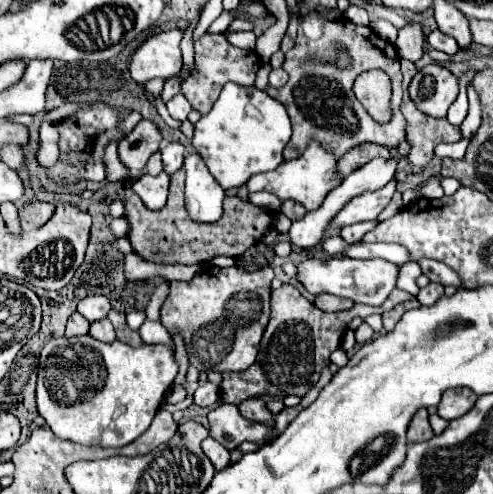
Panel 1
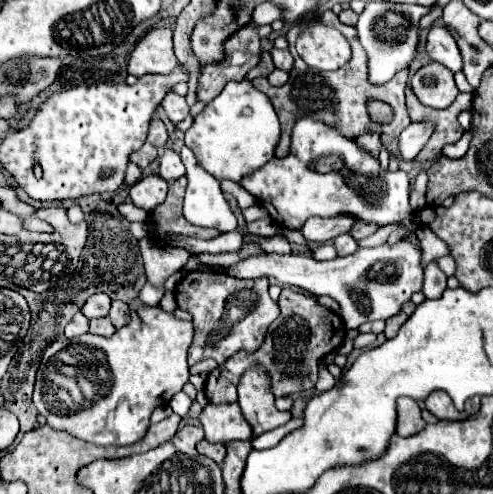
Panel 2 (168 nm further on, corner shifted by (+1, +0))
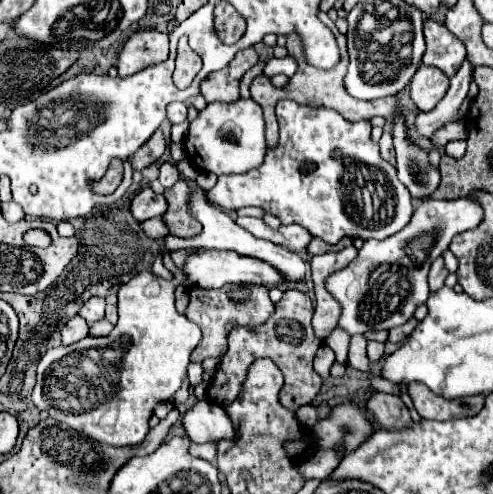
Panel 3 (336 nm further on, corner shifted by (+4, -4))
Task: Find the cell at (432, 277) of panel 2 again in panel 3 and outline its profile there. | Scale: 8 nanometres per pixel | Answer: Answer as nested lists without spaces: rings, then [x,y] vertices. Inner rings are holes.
[[[436,258],[432,268],[430,268],[430,274],[428,274],[428,284],[430,284],[430,292],[436,292],[440,286],[444,286],[444,280],[448,276],[448,270],[442,262],[442,258]]]

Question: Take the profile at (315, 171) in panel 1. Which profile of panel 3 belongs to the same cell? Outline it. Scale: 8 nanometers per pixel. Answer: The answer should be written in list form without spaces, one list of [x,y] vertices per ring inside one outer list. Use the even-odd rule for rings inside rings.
[[[280,100],[276,104],[276,116],[280,124],[280,142],[278,148],[268,150],[264,164],[256,170],[244,174],[228,174],[220,176],[216,186],[208,190],[208,200],[224,210],[238,210],[244,206],[260,206],[268,214],[276,216],[284,226],[300,224],[308,228],[314,236],[320,236],[326,242],[336,244],[340,238],[362,238],[362,240],[384,240],[396,232],[400,232],[412,218],[414,206],[409,190],[397,177],[396,168],[380,158],[378,144],[370,140],[370,122],[348,122],[338,112],[328,108],[306,108],[292,100]],[[360,164],[368,164],[379,168],[387,177],[394,194],[358,194],[358,184],[350,178],[350,170]]]

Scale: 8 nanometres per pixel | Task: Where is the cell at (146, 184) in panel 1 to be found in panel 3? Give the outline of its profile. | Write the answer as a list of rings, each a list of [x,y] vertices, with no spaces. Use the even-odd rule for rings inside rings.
[[[150,186],[142,188],[132,204],[130,204],[130,210],[132,210],[132,216],[136,220],[148,220],[148,218],[156,218],[156,216],[162,216],[166,212],[166,200],[162,194],[156,194]]]

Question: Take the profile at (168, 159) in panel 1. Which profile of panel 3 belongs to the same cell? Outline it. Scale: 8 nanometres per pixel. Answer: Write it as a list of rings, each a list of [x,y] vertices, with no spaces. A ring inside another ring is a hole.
[[[162,162],[160,164],[160,178],[158,180],[160,180],[160,184],[164,188],[174,186],[178,182],[178,178],[180,178],[180,174],[178,174],[178,170],[176,170],[174,164],[170,164],[170,162]]]

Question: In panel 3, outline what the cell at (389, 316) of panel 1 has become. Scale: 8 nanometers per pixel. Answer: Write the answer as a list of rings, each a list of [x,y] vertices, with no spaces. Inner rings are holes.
[[[416,318],[408,320],[408,324],[402,324],[402,326],[392,328],[392,330],[390,330],[388,340],[390,340],[390,342],[402,342],[402,340],[406,340],[406,336],[414,330],[414,326],[416,326]]]

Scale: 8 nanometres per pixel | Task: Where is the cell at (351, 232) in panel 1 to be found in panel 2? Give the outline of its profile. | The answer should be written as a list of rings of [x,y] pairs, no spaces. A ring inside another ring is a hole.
[[[341,234],[341,236],[337,236],[337,238],[333,240],[333,246],[335,246],[335,250],[337,250],[337,254],[339,254],[339,256],[353,254],[353,252],[359,248],[357,240],[355,240],[355,238],[351,238],[349,234]]]

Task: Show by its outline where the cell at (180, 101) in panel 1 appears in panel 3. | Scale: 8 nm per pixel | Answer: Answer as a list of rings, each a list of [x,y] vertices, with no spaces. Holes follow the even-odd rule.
[[[172,102],[172,104],[168,104],[166,110],[168,110],[168,120],[170,120],[172,124],[180,124],[180,122],[186,120],[188,108],[186,108],[184,102]]]

